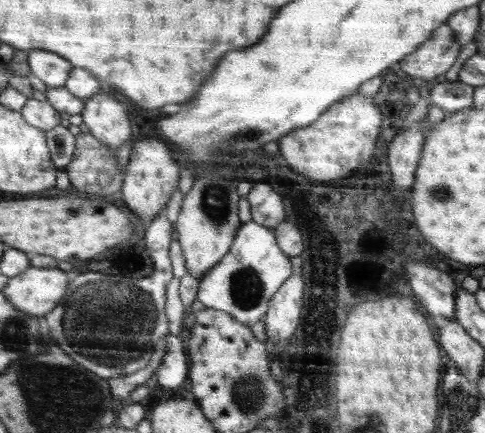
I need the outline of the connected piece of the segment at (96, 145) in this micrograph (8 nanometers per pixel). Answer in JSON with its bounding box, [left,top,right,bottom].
[65,133,126,198]

